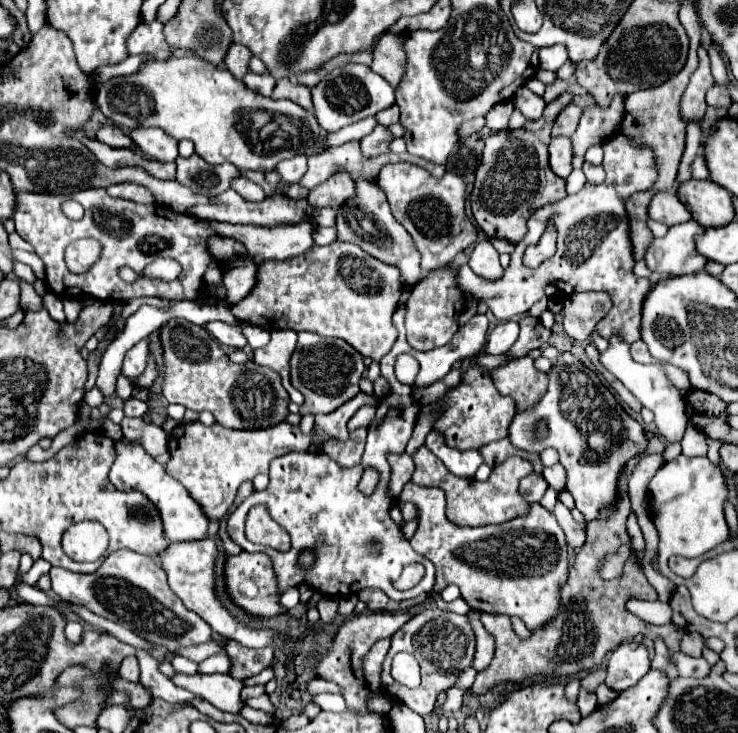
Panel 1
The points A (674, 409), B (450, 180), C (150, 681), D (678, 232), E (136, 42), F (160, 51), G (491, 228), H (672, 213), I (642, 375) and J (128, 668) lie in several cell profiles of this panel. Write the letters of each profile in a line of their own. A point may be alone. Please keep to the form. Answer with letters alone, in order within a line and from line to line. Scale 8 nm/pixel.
A I
B
C
D
E F
G
H
J

